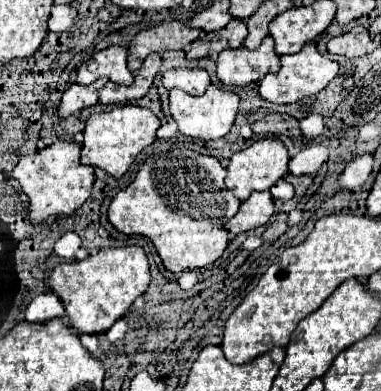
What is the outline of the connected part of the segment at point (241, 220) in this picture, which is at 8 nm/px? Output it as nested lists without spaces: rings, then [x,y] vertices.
[[[270,191],[254,193],[246,201],[242,201],[240,211],[226,223],[226,229],[238,235],[238,233],[262,227],[270,221],[272,213],[274,213],[274,199]]]

